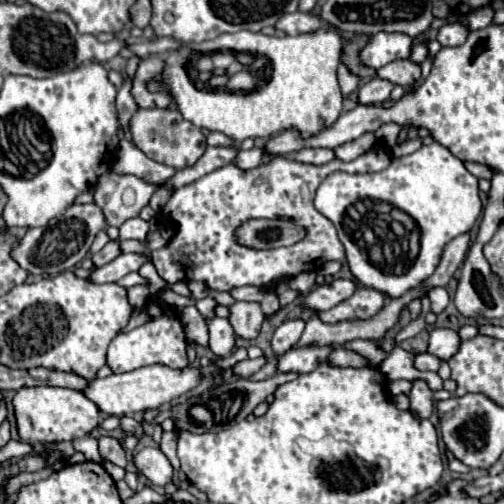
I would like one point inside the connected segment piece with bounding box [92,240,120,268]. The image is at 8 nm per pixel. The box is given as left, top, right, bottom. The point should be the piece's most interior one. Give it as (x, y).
(110, 251)

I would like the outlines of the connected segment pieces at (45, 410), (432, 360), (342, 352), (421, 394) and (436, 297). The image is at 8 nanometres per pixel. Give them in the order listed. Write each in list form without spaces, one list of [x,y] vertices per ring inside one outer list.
[[[20,388],[14,396],[18,432],[22,440],[52,444],[88,436],[100,424],[100,410],[84,394],[70,388]]]
[[[426,352],[416,354],[416,362],[414,362],[414,366],[418,370],[434,370],[434,372],[440,368],[440,364],[442,364],[442,360],[438,356],[432,356],[432,354],[426,354]]]
[[[334,348],[330,352],[328,362],[334,366],[352,366],[352,368],[362,368],[368,364],[366,358],[362,358],[360,354],[352,352],[352,350],[346,350],[346,348]]]
[[[414,380],[410,390],[410,412],[414,412],[420,418],[430,418],[434,408],[432,390],[424,380]]]
[[[434,288],[430,294],[428,294],[428,298],[430,298],[430,310],[434,312],[434,314],[440,314],[446,306],[448,306],[448,292],[446,292],[446,288]]]

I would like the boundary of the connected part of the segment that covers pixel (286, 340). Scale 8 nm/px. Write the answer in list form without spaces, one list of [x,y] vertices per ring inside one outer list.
[[[300,318],[286,320],[284,324],[280,324],[280,326],[276,328],[274,336],[272,336],[274,356],[276,356],[276,358],[280,358],[286,350],[290,350],[290,348],[298,342],[298,338],[300,338],[300,334],[302,334],[302,330],[304,330],[304,320],[300,320]]]

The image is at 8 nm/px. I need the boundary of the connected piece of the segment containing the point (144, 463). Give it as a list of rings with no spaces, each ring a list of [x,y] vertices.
[[[144,448],[134,458],[136,468],[156,486],[166,486],[174,478],[174,468],[160,448]]]

